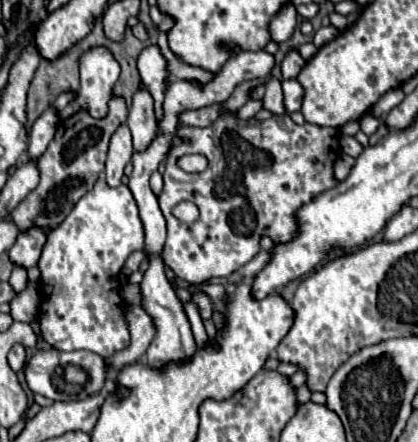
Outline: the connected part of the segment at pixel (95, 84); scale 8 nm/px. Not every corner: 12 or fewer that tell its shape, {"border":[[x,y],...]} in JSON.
{"border":[[97,45],[79,59],[77,99],[61,111],[77,109],[105,117],[119,63],[107,47]]}

